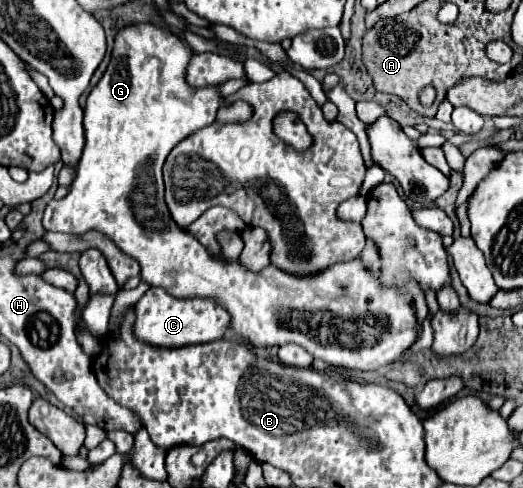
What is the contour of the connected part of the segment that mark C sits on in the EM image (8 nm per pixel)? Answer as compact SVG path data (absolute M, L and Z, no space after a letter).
M152 287L138 303L136 303L136 325L134 333L140 341L158 347L184 347L196 343L210 343L222 339L230 327L228 311L214 299L194 297L194 299L178 299L166 293L162 287Z

